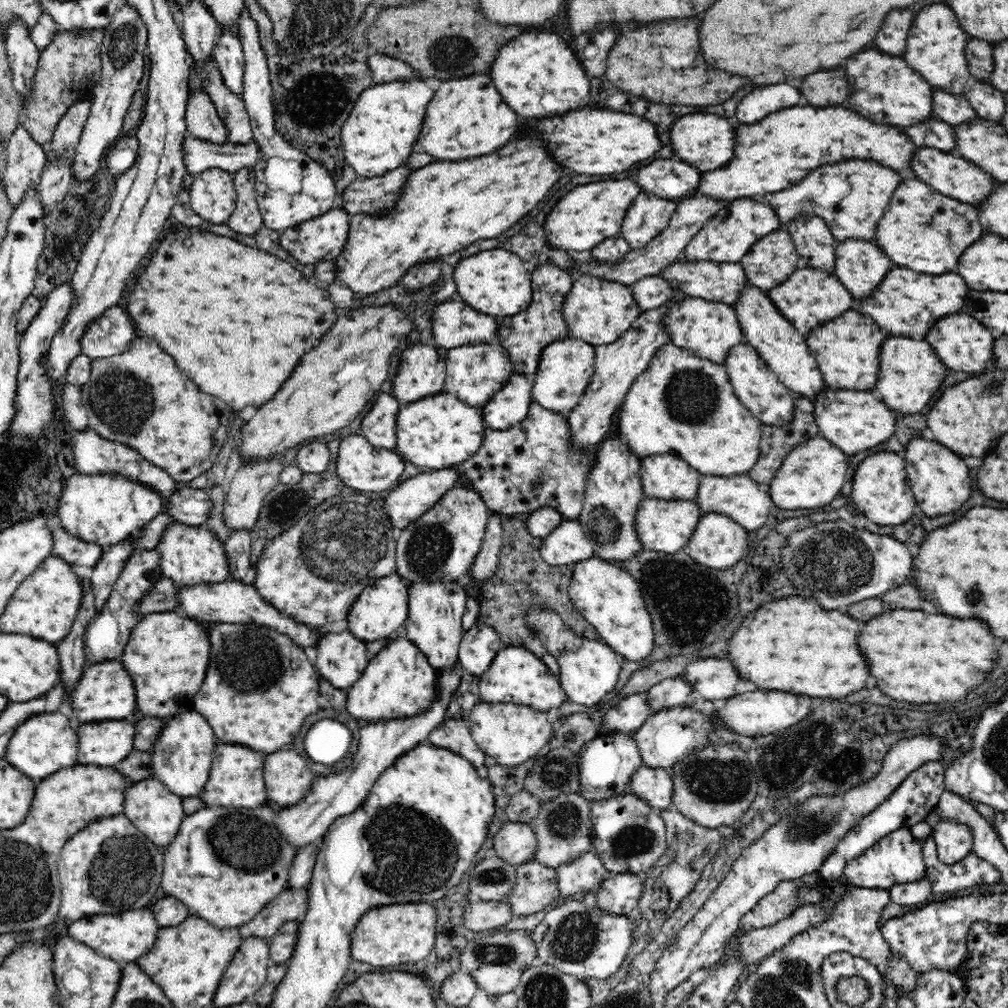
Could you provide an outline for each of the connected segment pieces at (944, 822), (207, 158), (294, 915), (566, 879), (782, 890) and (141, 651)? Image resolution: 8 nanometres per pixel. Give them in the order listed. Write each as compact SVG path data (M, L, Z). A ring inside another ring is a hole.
M936 807L925 816L925 821L937 845L937 855L944 864L954 864L973 852L974 837L970 827L950 819L940 819Z
M183 136L183 160L190 174L198 174L209 168L220 168L231 175L239 169L258 164L259 150L256 142L246 144L214 144L191 136Z
M304 887L295 891L292 889L285 889L280 892L272 902L266 904L266 907L257 914L257 916L249 923L238 927L240 935L243 939L247 937L260 937L266 942L270 942L276 935L276 932L284 926L284 924L296 921L299 922L304 918L308 911L308 887Z
M594 850L585 852L568 864L556 868L561 900L578 892L595 890L603 880L612 875L598 858L598 853Z
M813 872L791 881L782 881L774 889L759 900L754 910L750 910L740 922L740 931L750 931L773 926L780 920L789 918L793 910L796 910L795 892L802 888L802 884L818 884L821 873Z
M148 613L134 626L122 664L134 680L138 708L144 717L166 720L180 712L193 710L194 696L202 686L210 662L209 626L175 613Z

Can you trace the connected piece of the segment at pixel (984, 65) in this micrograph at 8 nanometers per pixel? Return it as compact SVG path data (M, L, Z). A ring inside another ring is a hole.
M971 37L966 44L966 64L973 79L982 83L990 82L990 74L994 70L992 44L985 40Z

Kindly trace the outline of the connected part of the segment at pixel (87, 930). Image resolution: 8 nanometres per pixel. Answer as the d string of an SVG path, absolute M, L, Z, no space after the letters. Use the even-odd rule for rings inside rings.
M132 910L118 916L110 916L110 914L94 916L93 914L78 922L68 922L68 937L78 940L78 943L84 942L86 946L94 948L96 952L102 952L112 960L134 962L138 960L138 956L142 956L142 952L146 952L146 948L150 948L150 944L154 944L158 928L160 926L154 920L154 914L150 910Z

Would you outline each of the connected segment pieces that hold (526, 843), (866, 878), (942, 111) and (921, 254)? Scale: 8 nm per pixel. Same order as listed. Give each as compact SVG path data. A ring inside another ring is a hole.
M509 821L496 832L494 840L496 856L514 866L532 860L535 850L534 831L529 823Z
M899 828L890 832L866 848L860 856L854 860L848 860L844 868L843 876L853 886L862 888L890 888L893 884L914 882L923 878L926 874L926 865L923 857L923 840L916 839L910 833L910 828Z
M934 88L932 94L932 114L934 118L951 124L966 124L967 121L977 117L974 107L968 99L960 94L944 92L941 88Z
M907 177L900 182L898 188L895 188L882 220L878 221L873 242L892 262L900 266L924 274L944 274L952 272L952 268L958 264L958 256L962 256L962 252L970 244L974 244L980 236L982 236L982 223L978 222L977 206L950 198L934 190L919 178Z

